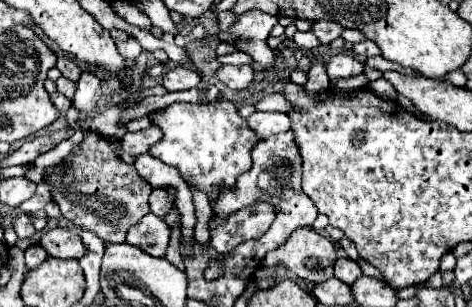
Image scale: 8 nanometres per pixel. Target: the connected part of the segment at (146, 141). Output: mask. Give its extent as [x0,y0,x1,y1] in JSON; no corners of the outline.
[123,125,161,155]

